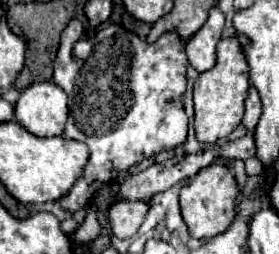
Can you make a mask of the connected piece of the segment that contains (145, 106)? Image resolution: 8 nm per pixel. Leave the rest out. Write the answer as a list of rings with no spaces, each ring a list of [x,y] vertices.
[[[78,19],[68,23],[68,27],[62,31],[58,55],[54,59],[54,83],[68,93],[70,115],[64,137],[86,143],[90,157],[80,179],[76,179],[68,195],[58,201],[62,209],[72,215],[78,213],[112,177],[116,179],[120,173],[126,173],[144,157],[160,151],[172,151],[186,141],[188,117],[182,105],[182,95],[186,91],[186,65],[188,59],[176,33],[164,33],[156,43],[148,45],[144,39],[122,29],[120,25],[110,25],[110,29],[102,29],[94,37],[88,37]]]

